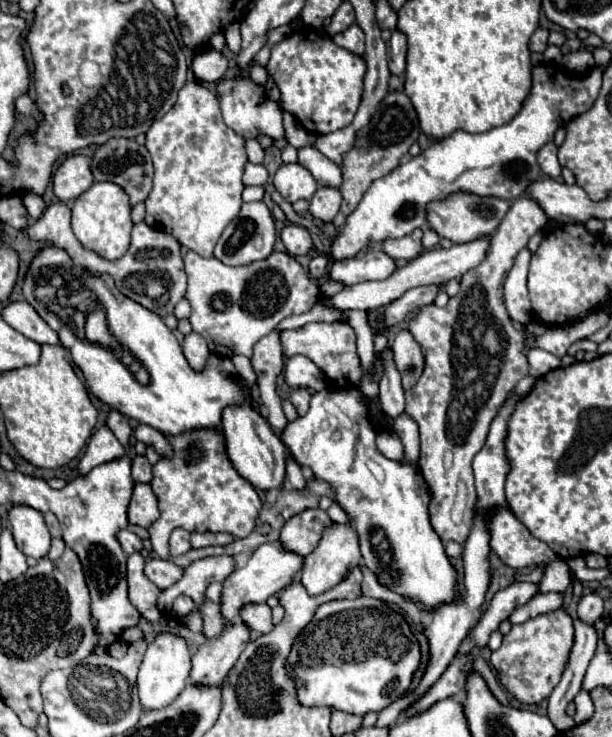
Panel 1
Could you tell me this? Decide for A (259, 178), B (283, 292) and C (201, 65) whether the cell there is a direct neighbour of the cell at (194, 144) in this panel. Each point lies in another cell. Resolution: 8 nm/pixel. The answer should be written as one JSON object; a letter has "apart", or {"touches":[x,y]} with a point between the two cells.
{"A":{"touches":[242,174]},"B":{"touches":[200,254]},"C":{"touches":[199,80]}}

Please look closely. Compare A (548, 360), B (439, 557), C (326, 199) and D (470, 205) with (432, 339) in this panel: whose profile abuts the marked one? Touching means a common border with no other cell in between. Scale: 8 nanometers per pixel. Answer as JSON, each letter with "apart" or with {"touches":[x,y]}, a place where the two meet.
{"A":{"touches":[527,362]},"B":{"touches":[429,504]},"C":"apart","D":{"touches":[501,220]}}

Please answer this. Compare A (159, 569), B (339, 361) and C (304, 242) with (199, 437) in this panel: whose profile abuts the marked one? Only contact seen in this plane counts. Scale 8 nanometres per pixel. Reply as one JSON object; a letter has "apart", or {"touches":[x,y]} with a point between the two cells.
{"A":{"touches":[160,557]},"B":"apart","C":"apart"}

